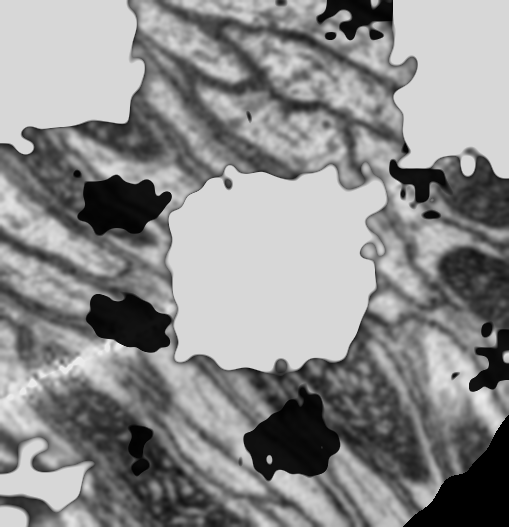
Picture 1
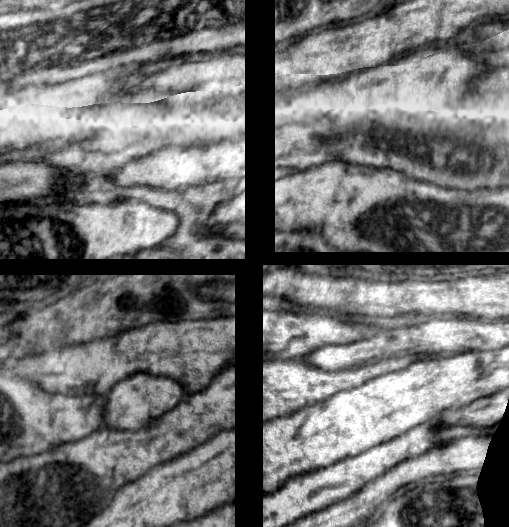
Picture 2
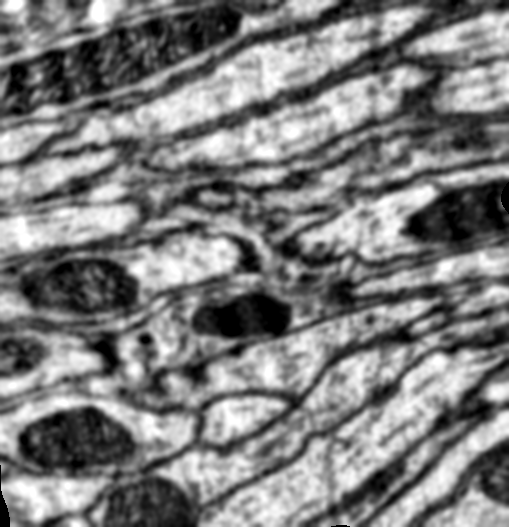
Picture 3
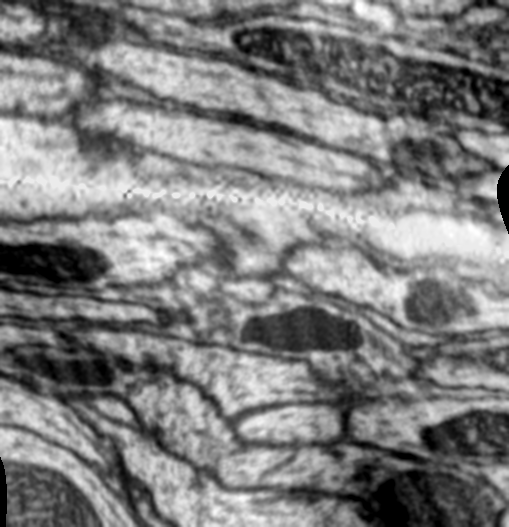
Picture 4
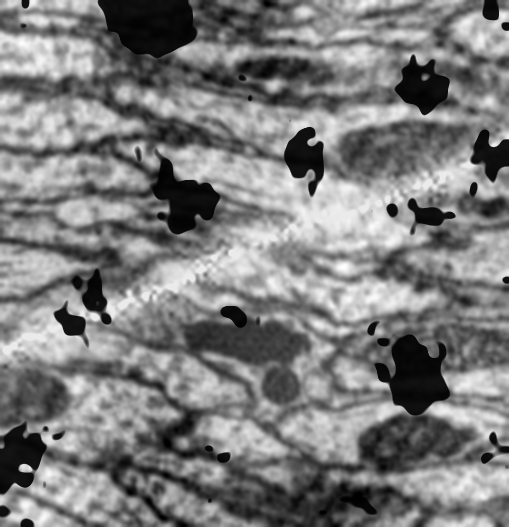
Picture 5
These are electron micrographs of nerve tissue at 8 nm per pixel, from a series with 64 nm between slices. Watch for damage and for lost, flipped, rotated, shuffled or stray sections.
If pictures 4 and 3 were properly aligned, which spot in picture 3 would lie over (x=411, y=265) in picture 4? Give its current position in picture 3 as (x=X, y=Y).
(x=115, y=249)

